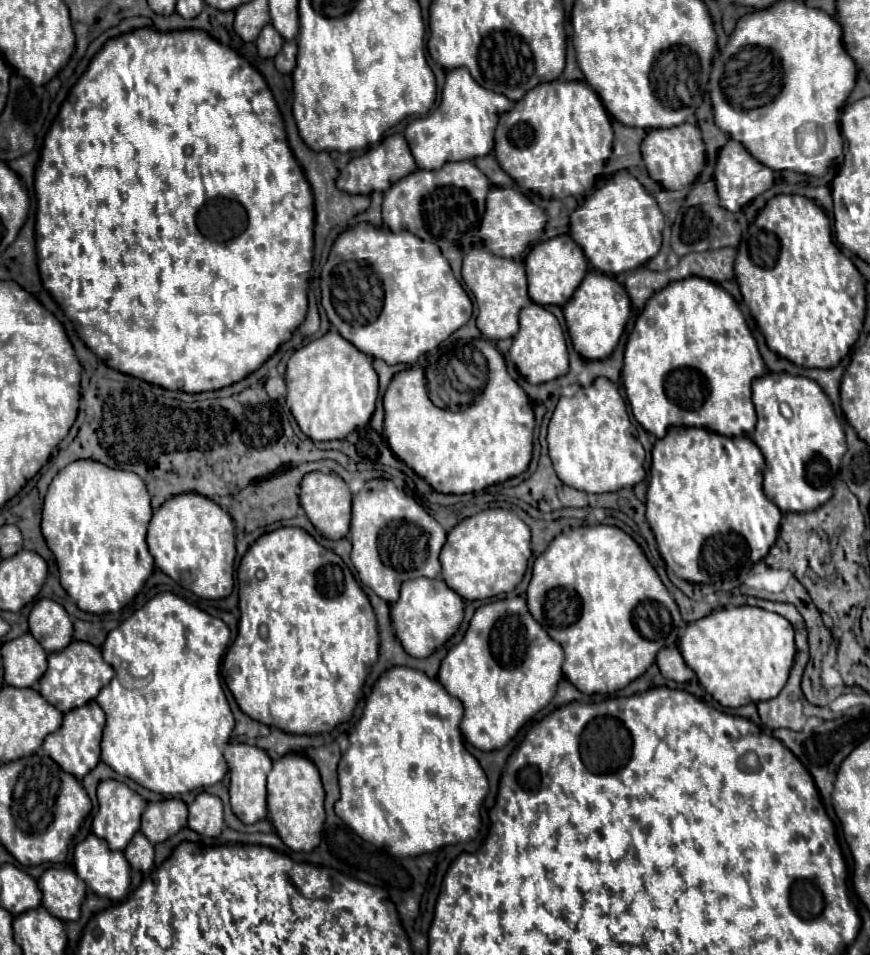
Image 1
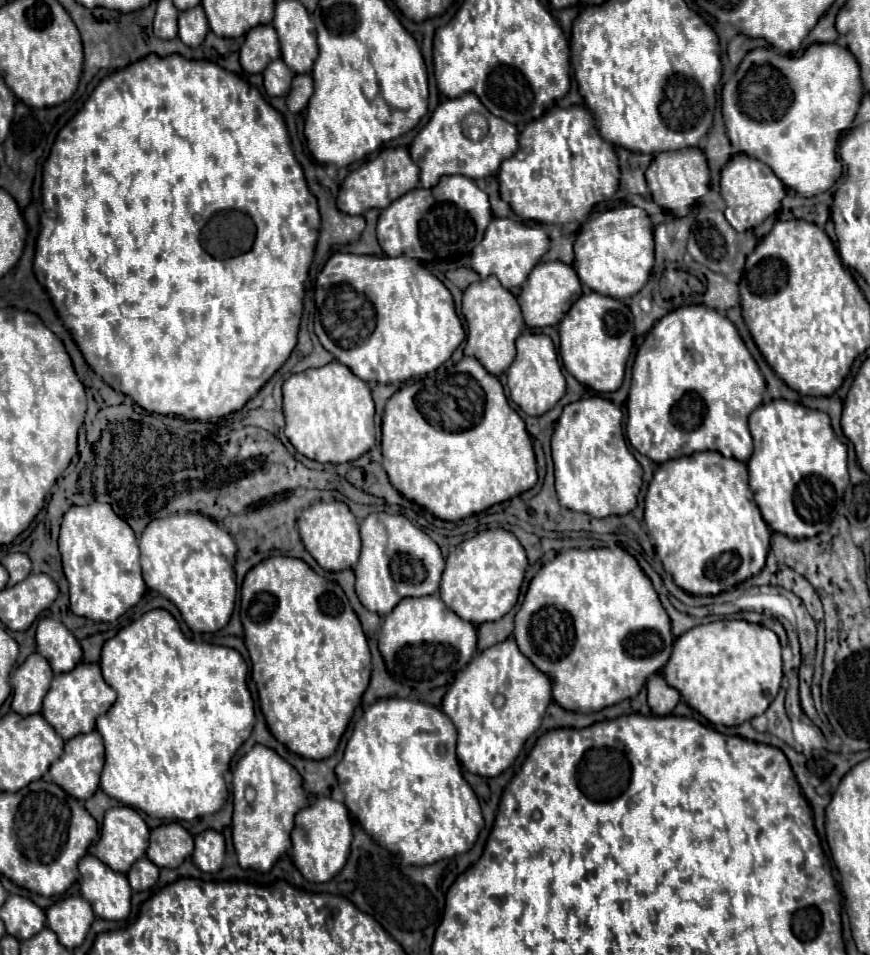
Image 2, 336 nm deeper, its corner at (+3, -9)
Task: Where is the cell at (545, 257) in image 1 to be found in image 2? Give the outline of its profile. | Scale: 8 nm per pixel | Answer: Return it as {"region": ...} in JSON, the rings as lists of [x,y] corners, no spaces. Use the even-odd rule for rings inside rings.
{"region":[[[559,260],[555,262],[541,262],[537,264],[531,274],[527,276],[521,294],[519,294],[519,306],[525,318],[525,324],[531,328],[543,328],[543,326],[555,326],[561,322],[561,318],[567,314],[567,308],[581,296],[581,280],[573,266],[563,264]]]}

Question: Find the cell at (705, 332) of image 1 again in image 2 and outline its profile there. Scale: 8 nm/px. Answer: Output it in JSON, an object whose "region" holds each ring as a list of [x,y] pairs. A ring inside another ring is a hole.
{"region":[[[705,304],[681,306],[681,308],[673,310],[673,312],[669,312],[667,316],[663,316],[661,320],[657,320],[657,324],[651,328],[651,332],[645,336],[643,344],[637,350],[637,356],[635,356],[635,362],[633,362],[631,390],[629,390],[629,398],[627,398],[627,414],[629,414],[629,420],[627,420],[627,438],[629,438],[631,446],[637,452],[641,452],[643,456],[651,458],[657,464],[673,460],[673,458],[689,456],[689,454],[695,454],[695,452],[703,452],[703,450],[715,450],[715,452],[721,452],[725,458],[735,458],[735,460],[747,462],[749,456],[751,456],[751,448],[753,448],[753,440],[751,440],[751,434],[749,434],[749,428],[747,428],[747,418],[761,404],[763,390],[765,390],[765,378],[759,372],[757,362],[749,354],[747,346],[743,344],[737,328],[731,324],[731,320],[727,316],[719,314],[717,310],[705,306]]]}

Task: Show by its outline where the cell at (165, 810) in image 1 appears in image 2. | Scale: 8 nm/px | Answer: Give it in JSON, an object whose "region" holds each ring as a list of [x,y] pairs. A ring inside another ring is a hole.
{"region":[[[177,822],[161,824],[151,830],[147,858],[157,866],[177,868],[187,856],[191,856],[193,836]]]}

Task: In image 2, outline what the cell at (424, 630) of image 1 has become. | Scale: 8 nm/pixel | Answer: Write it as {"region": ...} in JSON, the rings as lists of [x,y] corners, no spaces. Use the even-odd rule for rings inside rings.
{"region":[[[437,594],[421,596],[421,598],[403,598],[393,608],[393,612],[385,616],[385,622],[379,632],[379,650],[385,658],[385,666],[387,666],[389,674],[403,686],[413,688],[417,692],[429,692],[437,686],[449,684],[453,680],[455,672],[459,672],[459,668],[463,668],[473,658],[475,646],[477,646],[475,626],[471,622],[465,622],[463,618],[459,618],[455,612],[451,612]]]}

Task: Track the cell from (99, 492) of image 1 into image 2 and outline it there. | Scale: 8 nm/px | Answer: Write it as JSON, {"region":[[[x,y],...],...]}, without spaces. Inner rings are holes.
{"region":[[[71,504],[63,514],[59,552],[71,592],[71,610],[95,622],[115,622],[145,594],[133,528],[109,504]]]}

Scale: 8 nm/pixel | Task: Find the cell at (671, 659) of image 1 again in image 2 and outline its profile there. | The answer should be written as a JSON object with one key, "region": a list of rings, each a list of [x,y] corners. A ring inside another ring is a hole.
{"region":[[[655,674],[647,680],[647,694],[649,694],[649,706],[657,716],[671,714],[677,702],[681,700],[679,690],[669,686],[661,674]]]}

